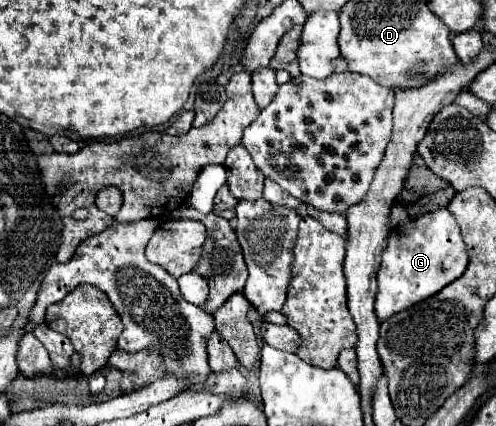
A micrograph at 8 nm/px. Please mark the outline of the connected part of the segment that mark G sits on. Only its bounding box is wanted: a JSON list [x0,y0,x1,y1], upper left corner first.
[376,209,468,321]

